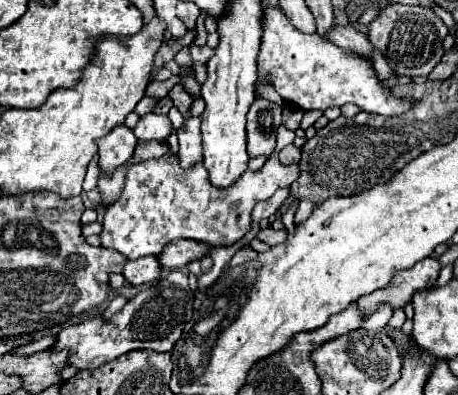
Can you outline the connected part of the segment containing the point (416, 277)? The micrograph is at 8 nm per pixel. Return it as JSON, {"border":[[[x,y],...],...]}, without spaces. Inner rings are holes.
{"border":[[[426,257],[424,261],[418,261],[412,269],[404,269],[396,273],[396,277],[386,287],[360,297],[356,309],[364,319],[376,313],[380,303],[390,303],[392,309],[404,309],[412,301],[414,293],[424,291],[436,283],[438,273],[440,273],[438,259]]]}

